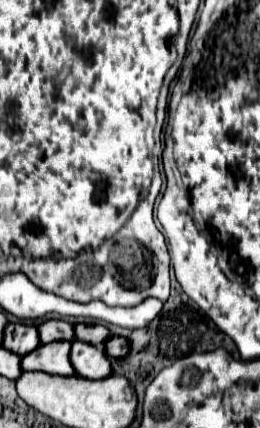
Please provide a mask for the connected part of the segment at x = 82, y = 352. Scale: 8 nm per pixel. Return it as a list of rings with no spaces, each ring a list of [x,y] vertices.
[[[74,341],[70,351],[70,363],[74,371],[86,379],[104,379],[110,375],[110,363],[108,355],[90,343]]]

